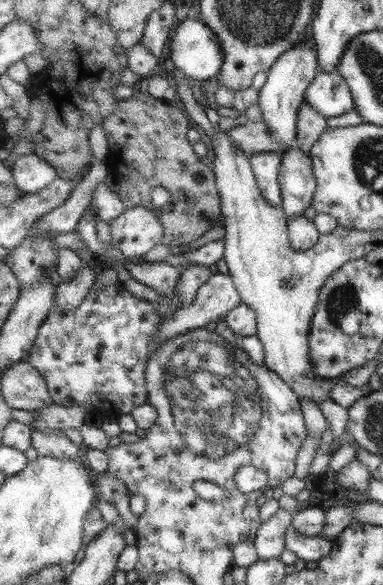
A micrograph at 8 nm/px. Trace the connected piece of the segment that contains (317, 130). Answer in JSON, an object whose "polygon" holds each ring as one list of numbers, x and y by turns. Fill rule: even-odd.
{"polygon":[[307,102,302,103,298,117,297,148,305,155,311,155,311,149,315,147,321,136,327,131,327,118,319,115,317,109]]}

